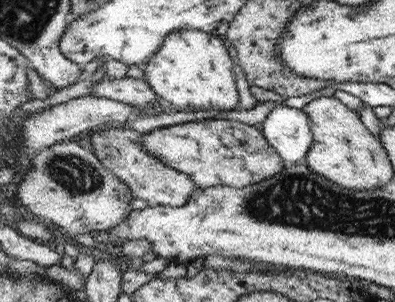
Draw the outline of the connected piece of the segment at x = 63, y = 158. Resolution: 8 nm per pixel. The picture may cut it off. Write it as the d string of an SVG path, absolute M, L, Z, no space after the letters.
M79 140L59 142L34 155L32 166L20 183L23 208L38 220L48 220L71 235L112 230L129 219L135 211L131 201L137 199L133 189L111 168L103 165L94 152Z

